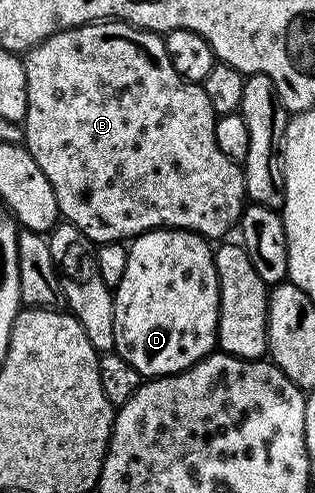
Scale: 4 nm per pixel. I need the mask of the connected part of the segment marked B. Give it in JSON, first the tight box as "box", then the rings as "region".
{"box":[23,21,247,245],"region":[[[98,21],[95,23],[85,23],[81,27],[72,27],[66,31],[55,33],[51,37],[47,37],[42,43],[36,43],[24,52],[23,62],[25,65],[25,76],[27,77],[27,113],[23,120],[25,129],[24,147],[29,150],[35,157],[35,165],[39,165],[39,169],[43,169],[43,177],[47,177],[47,181],[51,181],[51,189],[55,189],[55,201],[57,202],[57,210],[60,218],[66,223],[75,225],[75,229],[83,232],[88,239],[95,245],[102,243],[120,243],[122,241],[132,240],[138,235],[142,235],[144,231],[155,231],[158,229],[172,229],[174,231],[194,231],[196,235],[200,235],[202,239],[210,241],[221,241],[226,238],[225,235],[229,230],[236,228],[241,222],[241,212],[247,206],[247,196],[245,194],[245,172],[242,164],[233,163],[231,157],[227,157],[227,153],[223,153],[223,149],[219,149],[219,145],[215,141],[215,125],[218,121],[218,114],[213,110],[211,101],[207,101],[207,93],[204,86],[199,83],[192,83],[186,79],[182,79],[180,75],[175,73],[175,65],[171,65],[171,57],[167,57],[167,49],[165,48],[164,38],[155,31],[143,31],[139,27],[133,27],[130,23],[122,23],[120,21]]]}

